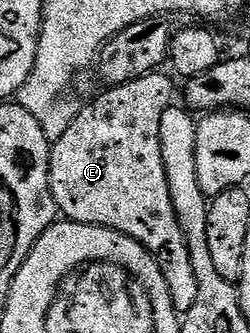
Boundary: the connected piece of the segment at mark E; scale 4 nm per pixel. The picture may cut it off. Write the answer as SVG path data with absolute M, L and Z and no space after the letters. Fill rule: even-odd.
M161 71L149 76L130 80L127 84L110 86L103 96L98 96L90 105L79 111L78 117L64 130L59 140L53 141L50 149L50 189L59 213L65 219L81 224L115 228L120 234L136 238L160 262L168 288L172 290L172 302L180 314L192 310L196 302L196 270L188 250L184 230L178 221L169 190L160 142L160 122L166 109L171 107L174 84Z

